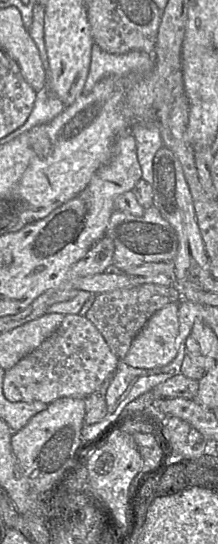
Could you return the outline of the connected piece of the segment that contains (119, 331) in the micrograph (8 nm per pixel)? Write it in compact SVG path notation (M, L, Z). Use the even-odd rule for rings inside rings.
M140 284L130 288L96 294L94 302L86 312L85 317L98 329L111 352L120 361L125 358L132 341L152 315L168 303L180 300L180 288L177 286Z

